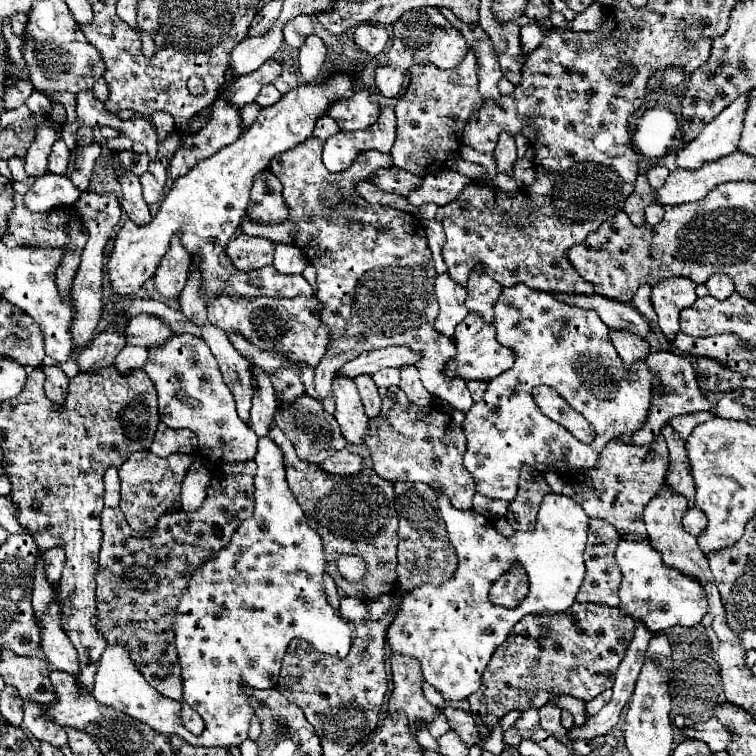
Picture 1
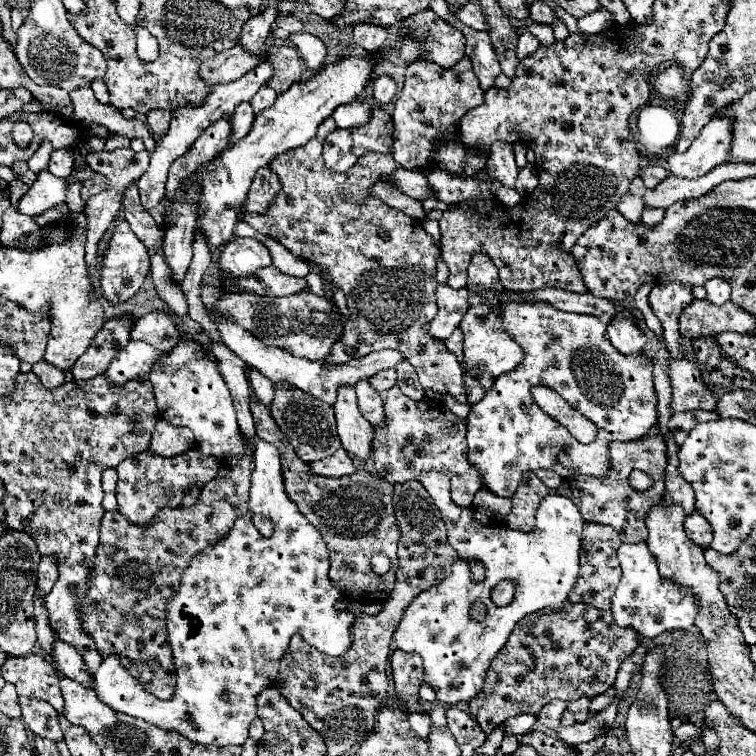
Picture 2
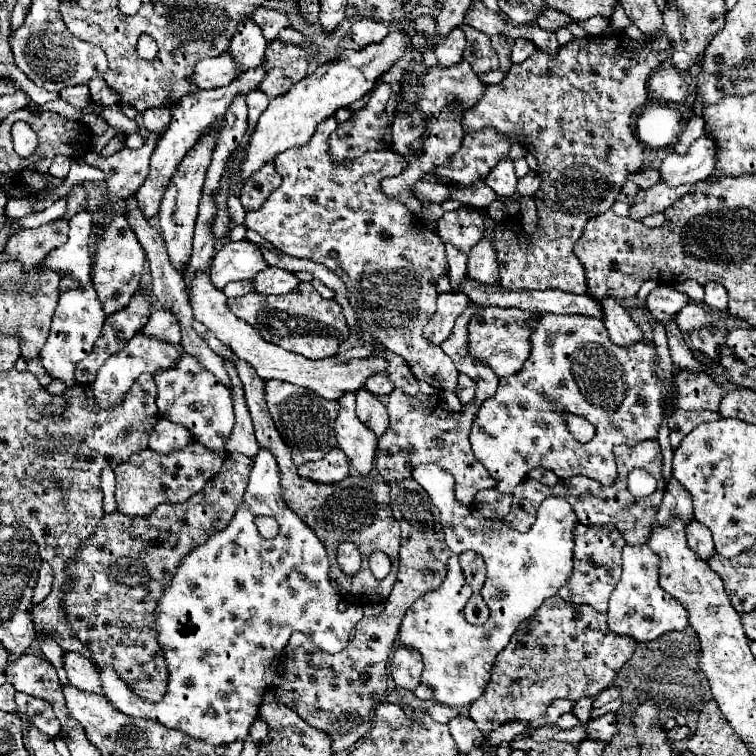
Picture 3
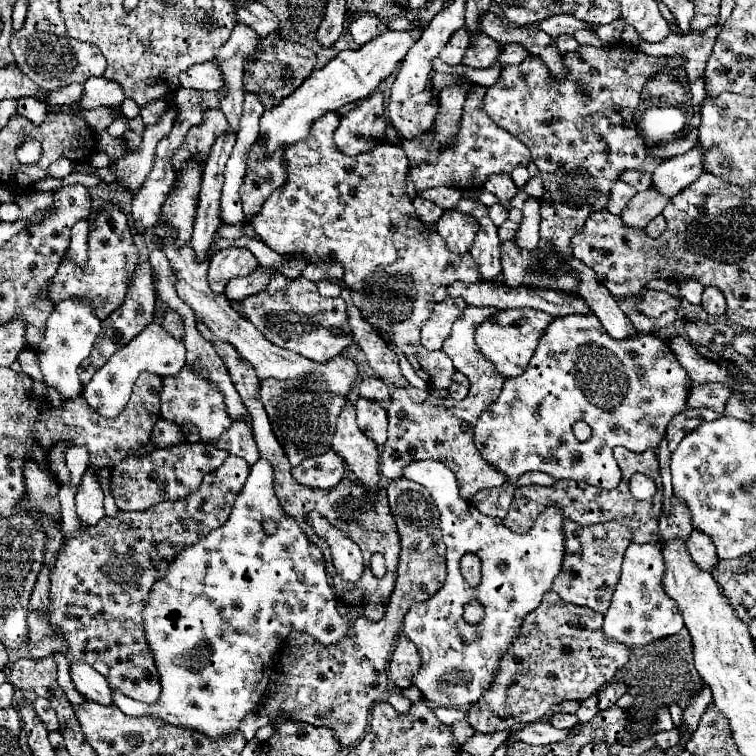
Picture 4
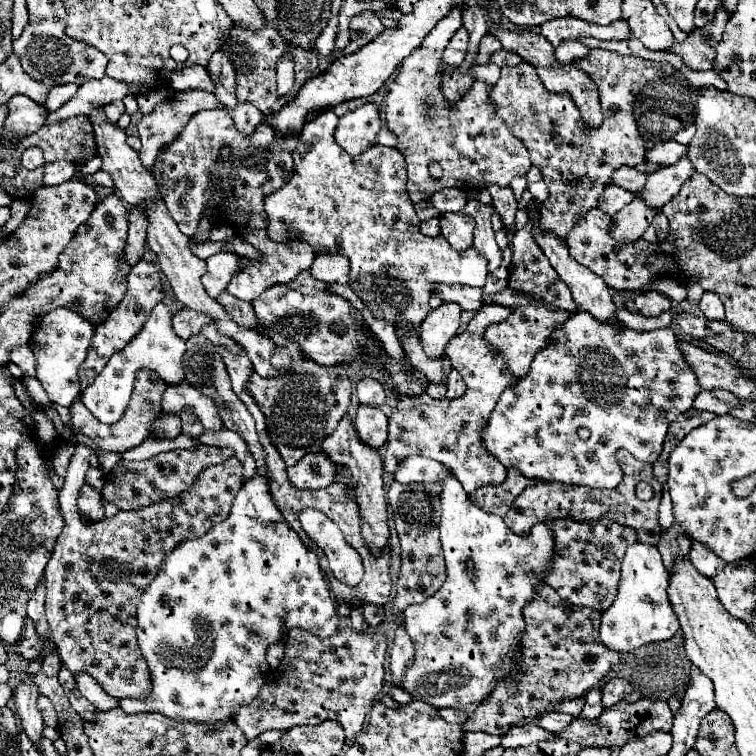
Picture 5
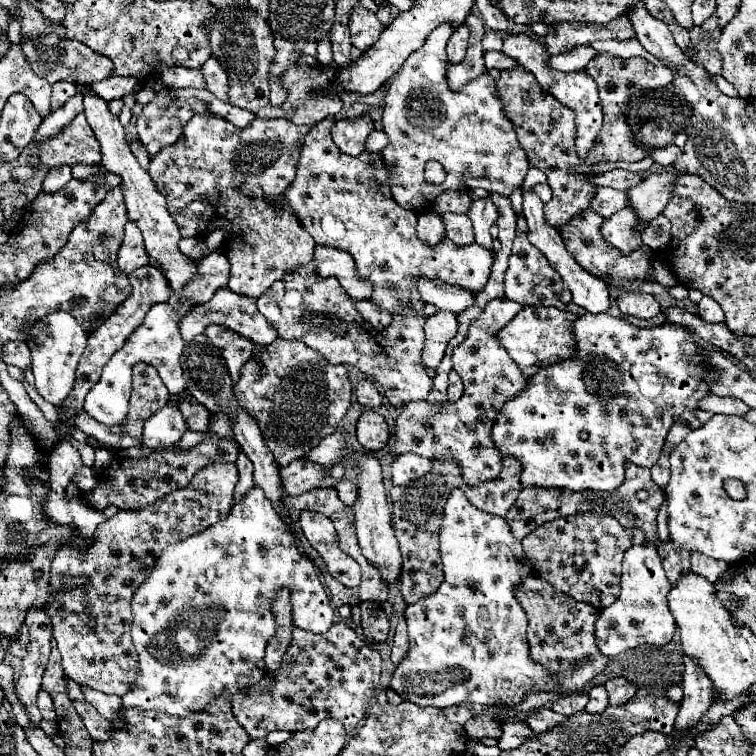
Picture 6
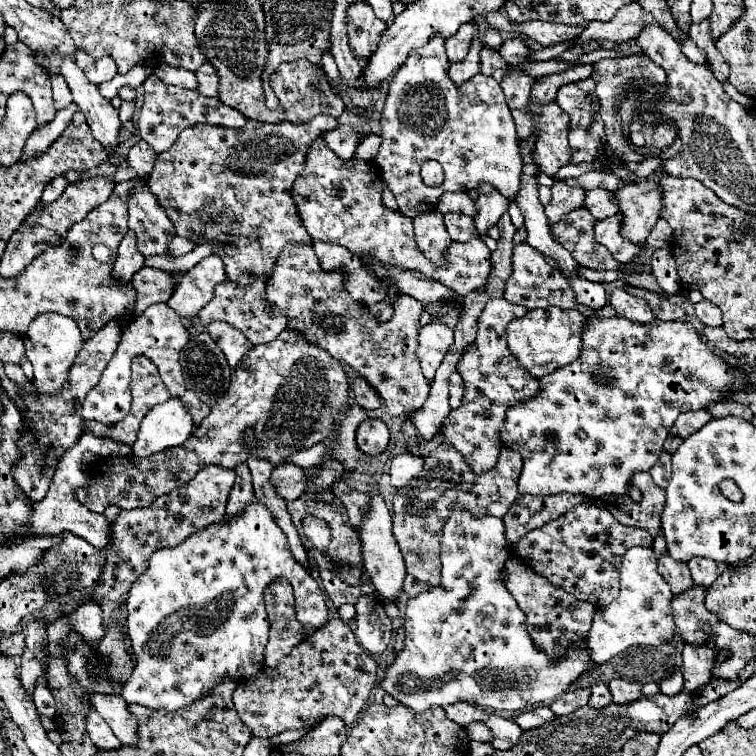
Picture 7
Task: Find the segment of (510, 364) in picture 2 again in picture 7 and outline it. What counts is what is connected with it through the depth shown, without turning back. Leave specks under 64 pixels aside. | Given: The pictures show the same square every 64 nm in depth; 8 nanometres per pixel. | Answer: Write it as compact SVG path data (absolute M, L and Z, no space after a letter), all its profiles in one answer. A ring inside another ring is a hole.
M536 308L528 310L522 318L516 318L506 328L506 340L510 352L516 356L520 366L528 370L530 376L542 378L544 374L566 366L574 362L580 354L582 342L580 332L584 326L584 316L574 310L562 310L562 308Z

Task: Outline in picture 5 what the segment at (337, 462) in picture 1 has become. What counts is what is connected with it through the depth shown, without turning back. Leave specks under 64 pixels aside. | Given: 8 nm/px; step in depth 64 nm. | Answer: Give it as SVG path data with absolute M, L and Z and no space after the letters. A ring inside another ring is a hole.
M324 452L306 454L296 466L288 468L290 482L300 490L318 490L334 482L338 474L338 464L332 462Z

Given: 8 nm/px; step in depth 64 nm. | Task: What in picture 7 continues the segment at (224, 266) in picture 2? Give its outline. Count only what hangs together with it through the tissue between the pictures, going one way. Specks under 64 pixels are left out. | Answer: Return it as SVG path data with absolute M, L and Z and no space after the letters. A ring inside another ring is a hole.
M212 254L186 272L182 284L174 290L172 298L168 300L168 306L180 316L194 318L194 314L212 300L214 286L222 284L224 280L224 262L220 256Z

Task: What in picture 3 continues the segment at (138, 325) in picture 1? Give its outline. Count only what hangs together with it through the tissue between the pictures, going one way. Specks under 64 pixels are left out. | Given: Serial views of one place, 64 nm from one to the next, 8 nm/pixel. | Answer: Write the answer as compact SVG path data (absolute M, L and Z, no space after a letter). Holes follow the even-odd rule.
M170 310L152 312L146 326L140 332L144 336L160 338L164 342L172 342L172 344L180 342L180 326L178 326L178 320L174 318L174 314L170 314Z

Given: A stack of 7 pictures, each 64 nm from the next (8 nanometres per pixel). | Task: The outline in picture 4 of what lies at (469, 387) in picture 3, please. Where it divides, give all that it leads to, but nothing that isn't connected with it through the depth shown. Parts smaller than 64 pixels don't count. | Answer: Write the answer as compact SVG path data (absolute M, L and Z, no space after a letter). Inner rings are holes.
M456 372L456 374L454 374L454 382L452 382L452 386L448 388L450 398L454 398L454 400L464 400L464 398L468 396L468 390L470 390L468 378L466 378L462 372Z

